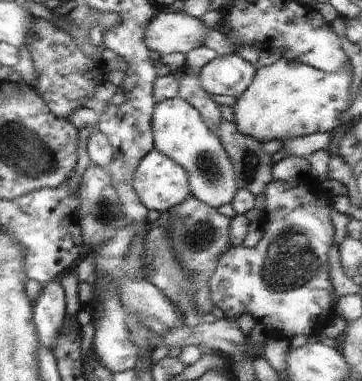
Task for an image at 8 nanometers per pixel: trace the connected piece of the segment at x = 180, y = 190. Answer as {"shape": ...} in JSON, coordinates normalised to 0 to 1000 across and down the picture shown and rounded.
{"shape":[[[417,391],[378,438],[367,493],[395,541],[442,562],[525,517],[519,462],[483,423]]]}

